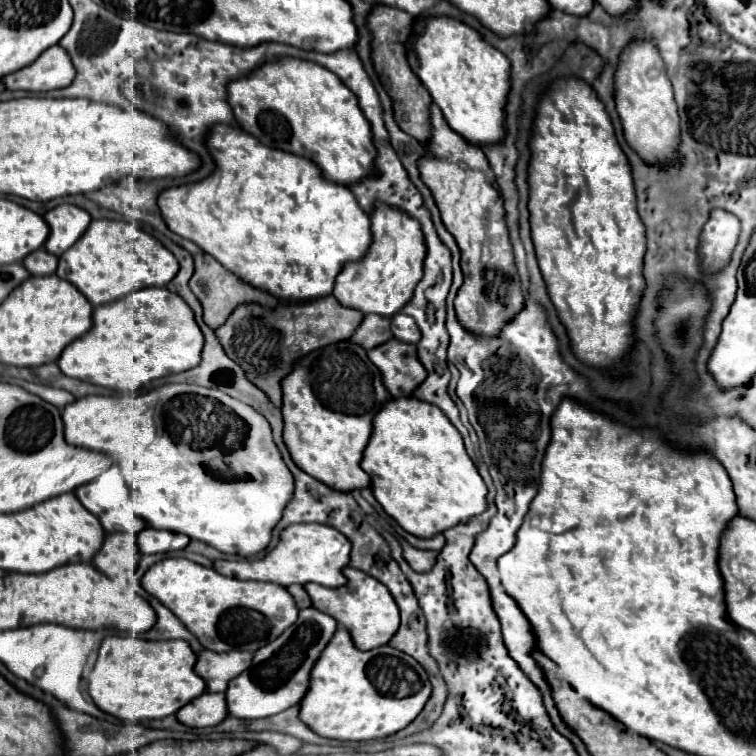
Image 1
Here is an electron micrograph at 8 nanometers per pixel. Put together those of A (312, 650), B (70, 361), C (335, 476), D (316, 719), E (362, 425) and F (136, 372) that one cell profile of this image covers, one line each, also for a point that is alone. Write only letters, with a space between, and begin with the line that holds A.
A
B F
C E
D

